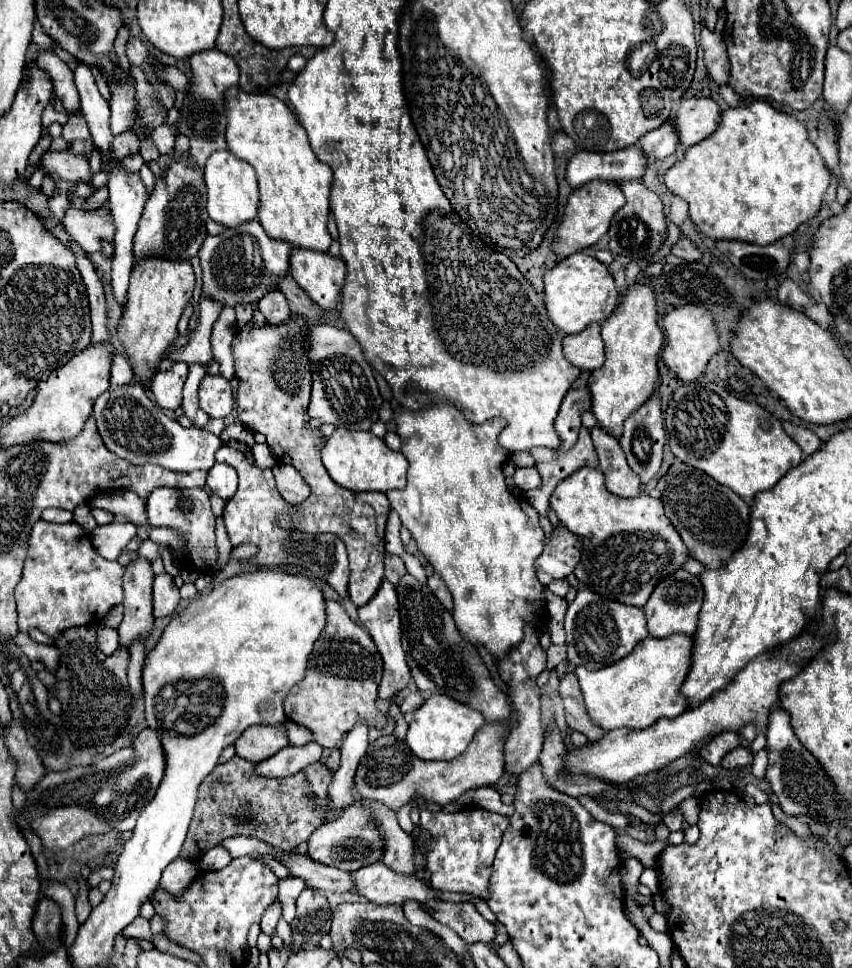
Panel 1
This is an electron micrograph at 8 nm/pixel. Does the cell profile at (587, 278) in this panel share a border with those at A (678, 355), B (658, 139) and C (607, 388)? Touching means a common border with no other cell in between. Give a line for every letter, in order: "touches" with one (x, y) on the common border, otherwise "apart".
A: apart
B: apart
C: touches (611, 313)

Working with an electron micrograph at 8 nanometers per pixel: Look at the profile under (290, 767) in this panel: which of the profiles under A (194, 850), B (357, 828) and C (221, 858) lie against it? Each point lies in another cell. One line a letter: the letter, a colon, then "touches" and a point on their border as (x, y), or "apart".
A: touches (282, 776)
B: apart
C: apart

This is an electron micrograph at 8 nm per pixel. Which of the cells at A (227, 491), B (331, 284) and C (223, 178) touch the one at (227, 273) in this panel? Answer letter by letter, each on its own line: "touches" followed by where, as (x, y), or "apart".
A: apart
B: touches (289, 261)
C: touches (241, 223)

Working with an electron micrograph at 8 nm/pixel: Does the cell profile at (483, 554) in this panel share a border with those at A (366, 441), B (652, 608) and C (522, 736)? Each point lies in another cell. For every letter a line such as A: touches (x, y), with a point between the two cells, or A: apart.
A: touches (406, 474)
B: apart
C: touches (519, 643)

